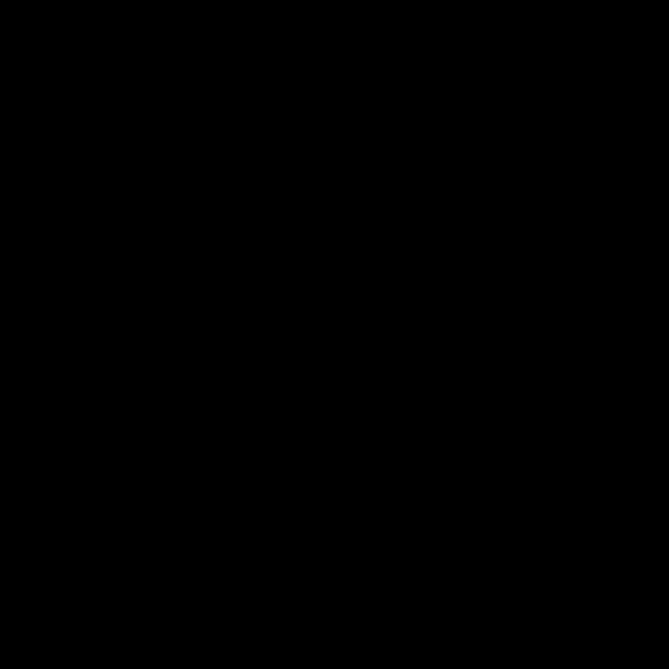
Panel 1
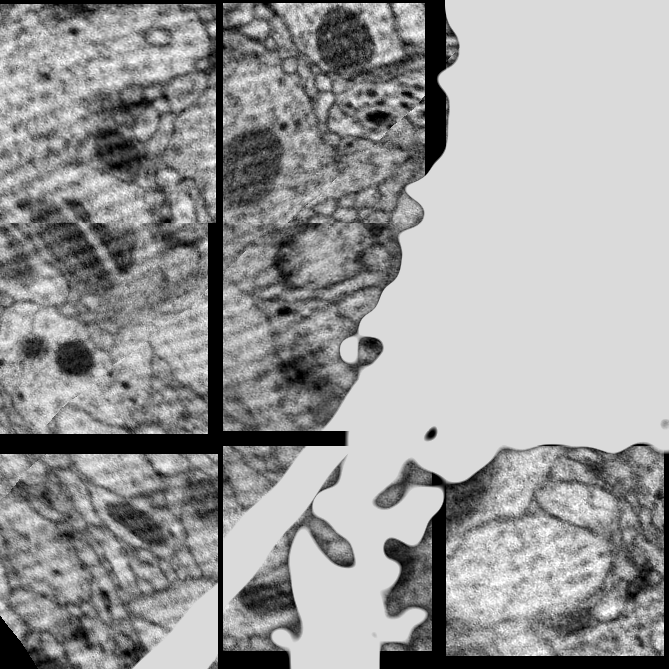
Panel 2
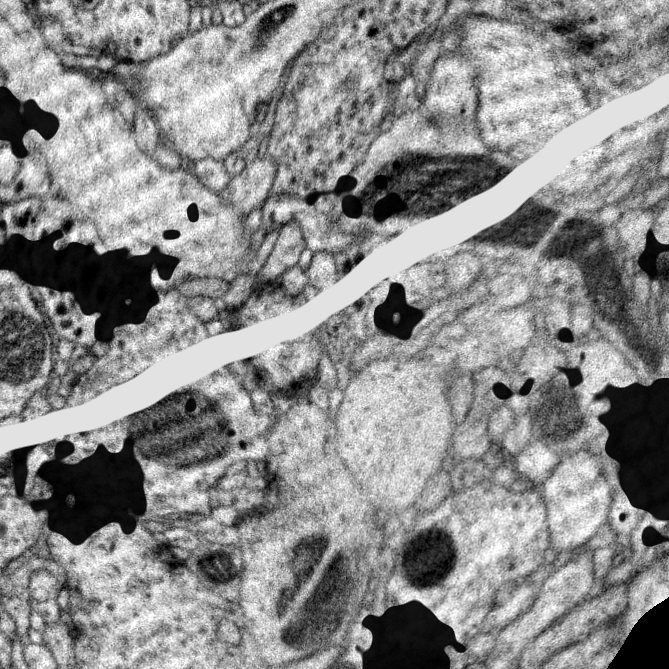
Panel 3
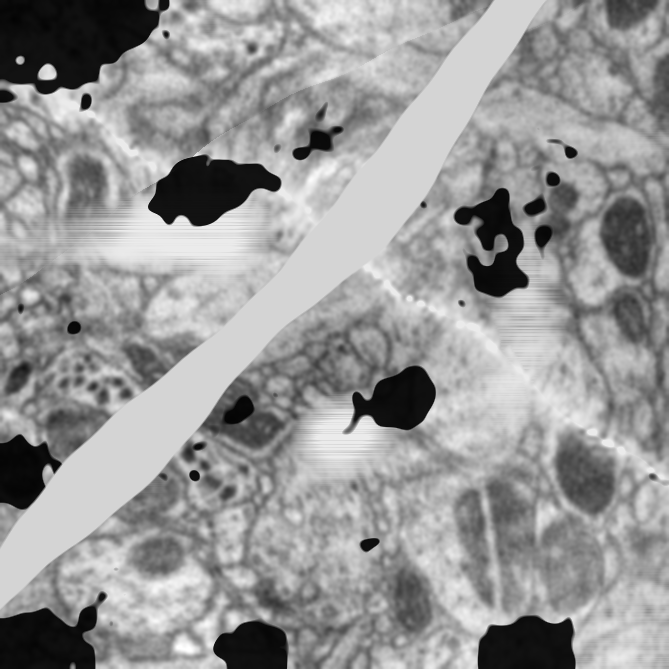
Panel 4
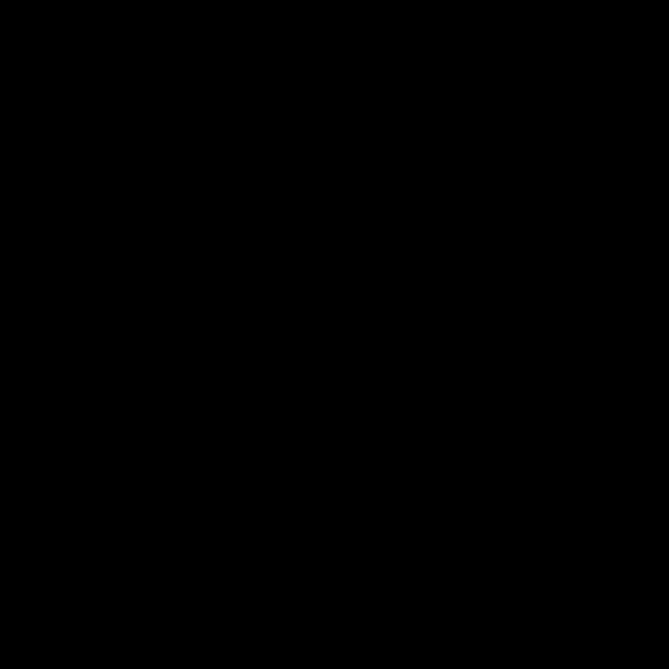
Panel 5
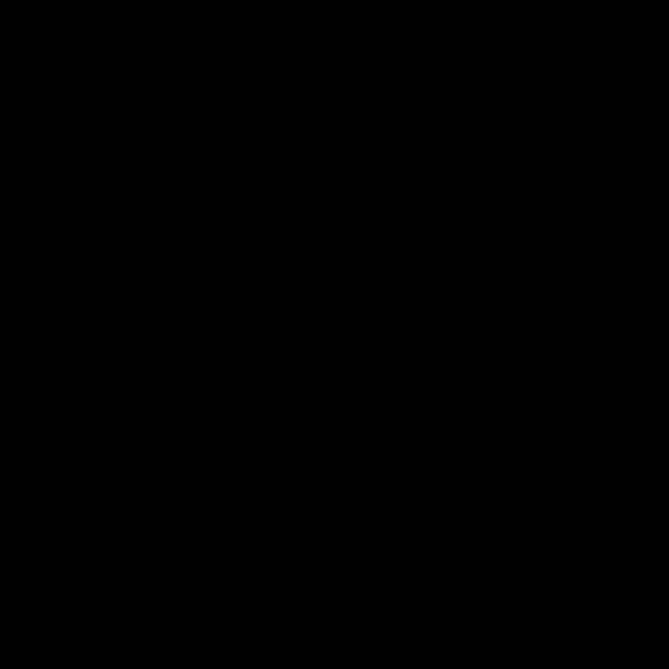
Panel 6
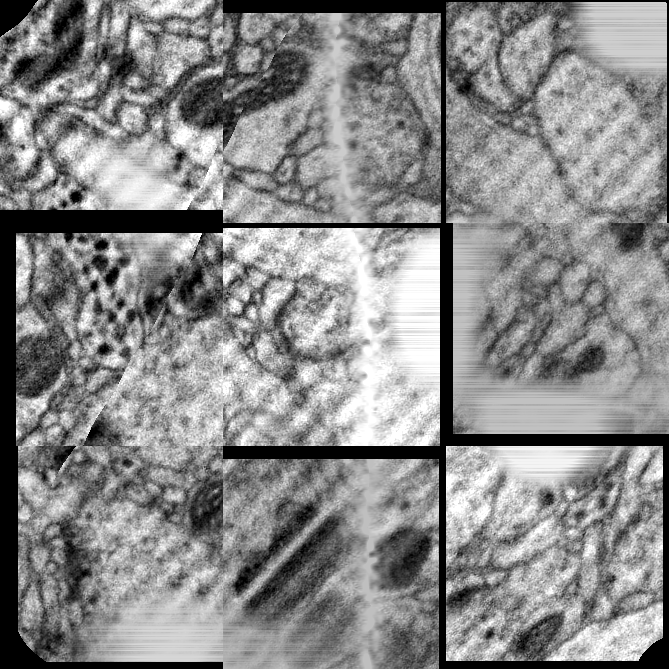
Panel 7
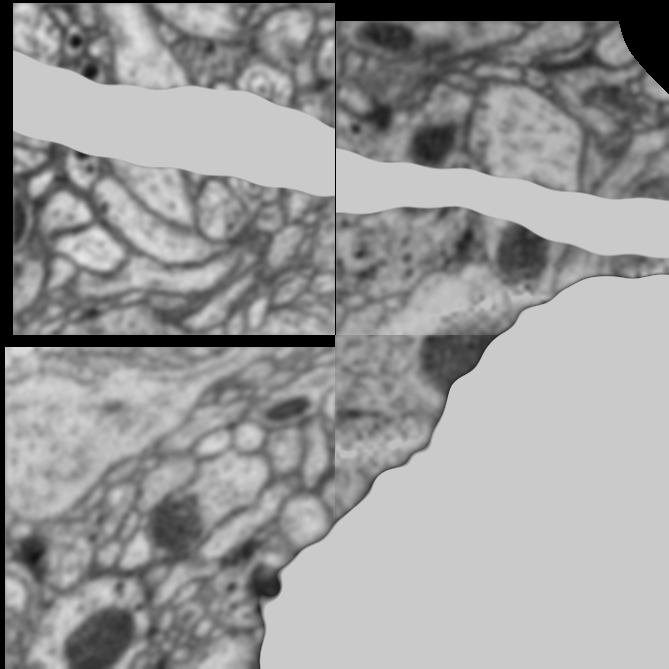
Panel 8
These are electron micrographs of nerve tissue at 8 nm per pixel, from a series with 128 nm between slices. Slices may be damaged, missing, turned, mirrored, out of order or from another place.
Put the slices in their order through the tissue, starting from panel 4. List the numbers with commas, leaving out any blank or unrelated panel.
4, 7, 2, 3, 8

